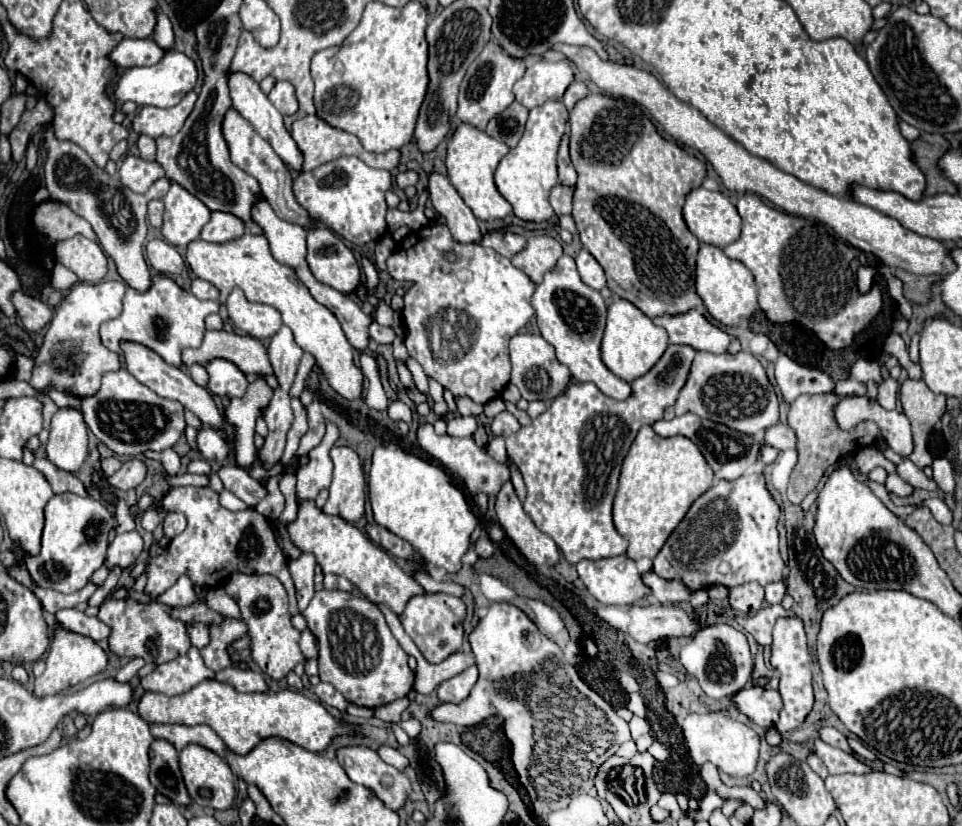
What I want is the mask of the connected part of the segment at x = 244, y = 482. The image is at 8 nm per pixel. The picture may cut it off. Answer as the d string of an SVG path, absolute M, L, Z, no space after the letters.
M222 466L218 470L218 476L224 482L224 488L244 500L248 506L256 506L268 494L260 482L250 478L248 472L238 466Z

